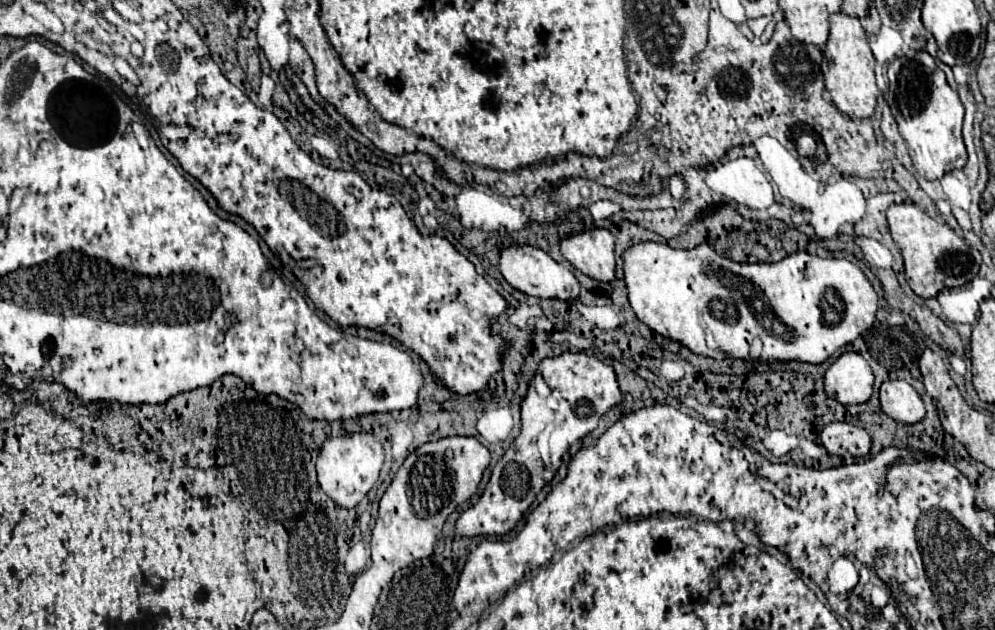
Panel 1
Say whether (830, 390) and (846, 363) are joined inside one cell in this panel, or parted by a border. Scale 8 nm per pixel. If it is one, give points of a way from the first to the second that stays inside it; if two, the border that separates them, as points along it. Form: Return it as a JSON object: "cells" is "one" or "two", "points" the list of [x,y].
{"cells":"one","points":[[832,381]]}

